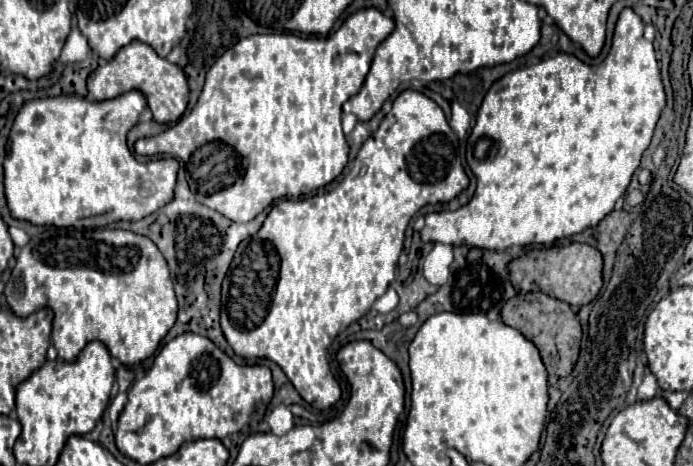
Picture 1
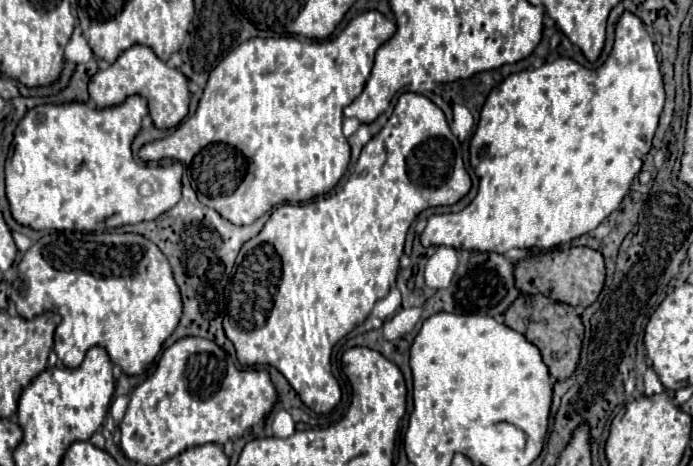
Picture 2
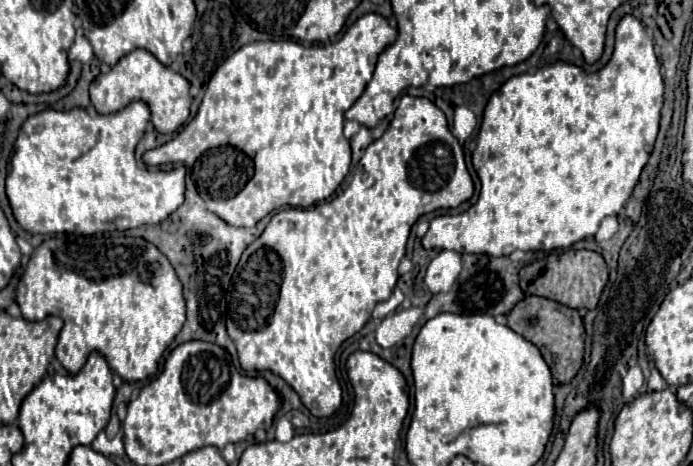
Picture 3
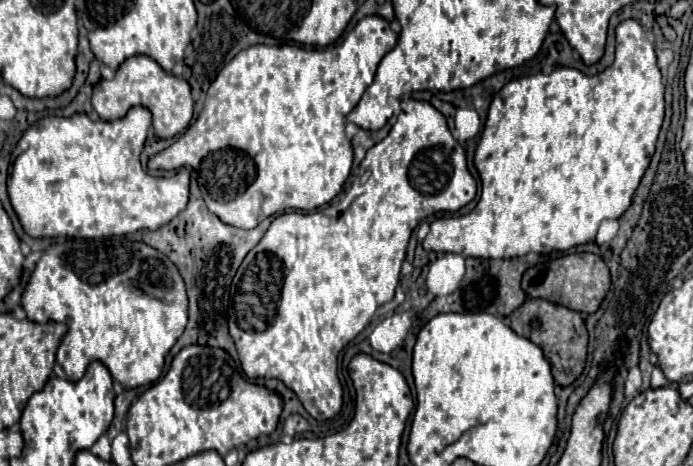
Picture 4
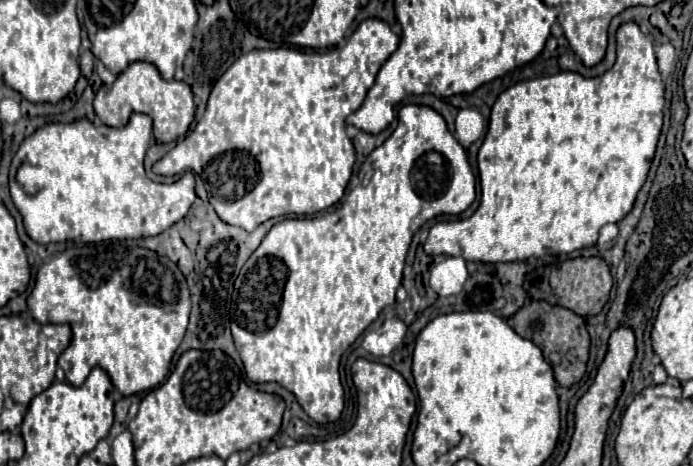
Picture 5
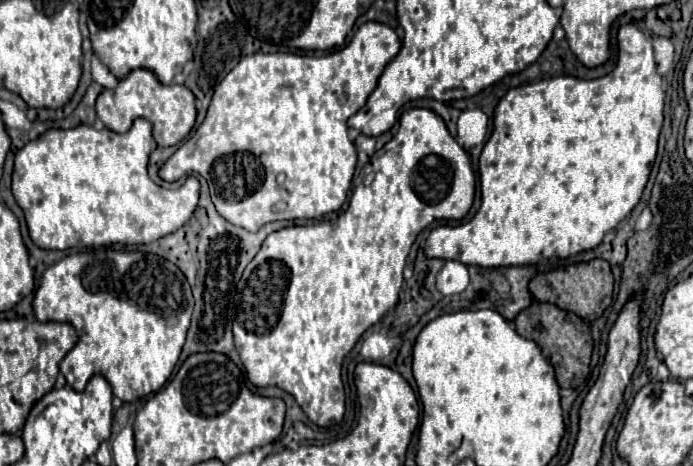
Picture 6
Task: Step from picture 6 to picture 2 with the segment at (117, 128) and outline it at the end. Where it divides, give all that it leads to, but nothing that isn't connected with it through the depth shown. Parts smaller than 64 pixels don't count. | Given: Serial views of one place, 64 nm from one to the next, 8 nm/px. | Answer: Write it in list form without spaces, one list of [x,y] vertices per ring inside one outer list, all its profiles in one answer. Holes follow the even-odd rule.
[[[134,44],[128,50],[124,50],[114,64],[110,64],[106,70],[98,70],[88,84],[90,100],[98,108],[114,106],[120,104],[126,96],[140,94],[142,98],[148,100],[150,116],[158,128],[174,128],[178,126],[186,116],[188,116],[188,102],[190,102],[190,92],[188,92],[188,80],[186,76],[176,70],[166,66],[152,48]]]

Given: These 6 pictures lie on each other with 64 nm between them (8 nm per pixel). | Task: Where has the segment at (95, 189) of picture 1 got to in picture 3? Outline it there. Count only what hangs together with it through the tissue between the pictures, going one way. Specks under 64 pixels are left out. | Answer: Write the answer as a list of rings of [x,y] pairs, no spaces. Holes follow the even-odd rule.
[[[140,100],[130,102],[126,108],[122,108],[120,112],[114,112],[114,114],[96,114],[96,116],[90,116],[84,108],[72,108],[72,110],[66,110],[66,112],[48,108],[48,110],[42,110],[38,114],[30,116],[22,124],[22,128],[18,132],[18,140],[14,144],[14,156],[12,156],[12,162],[10,162],[10,172],[6,176],[6,194],[8,194],[8,200],[10,200],[10,206],[12,206],[12,212],[14,212],[16,222],[24,230],[28,230],[30,234],[60,234],[60,232],[72,232],[72,234],[92,236],[92,234],[106,232],[106,230],[128,230],[128,228],[138,228],[142,224],[158,224],[164,218],[168,218],[184,202],[184,174],[186,174],[186,170],[184,170],[182,164],[174,166],[170,172],[148,172],[148,170],[138,168],[136,158],[134,158],[134,148],[140,142],[148,120],[150,120],[150,110]]]

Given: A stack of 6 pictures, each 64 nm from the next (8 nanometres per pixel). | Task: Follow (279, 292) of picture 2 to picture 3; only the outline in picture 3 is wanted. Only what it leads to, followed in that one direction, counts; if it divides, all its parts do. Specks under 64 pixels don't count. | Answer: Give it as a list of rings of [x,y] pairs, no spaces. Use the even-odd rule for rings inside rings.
[[[404,94],[400,98],[400,104],[398,104],[398,108],[394,112],[394,118],[392,118],[390,126],[386,128],[386,132],[382,134],[382,138],[374,140],[366,148],[366,152],[364,152],[362,160],[358,162],[358,168],[356,168],[350,184],[345,187],[345,179],[342,184],[344,185],[344,190],[338,192],[330,200],[318,202],[316,206],[310,206],[310,208],[284,208],[284,210],[280,210],[280,212],[276,212],[272,216],[272,220],[268,222],[268,226],[262,232],[262,236],[244,250],[244,254],[240,258],[240,266],[236,268],[236,272],[232,276],[234,288],[232,288],[230,314],[228,314],[228,320],[226,320],[228,336],[232,338],[232,342],[238,348],[240,366],[246,372],[252,372],[252,370],[272,370],[274,374],[282,376],[296,390],[296,394],[300,396],[302,404],[314,416],[330,416],[330,414],[334,414],[338,410],[338,406],[342,402],[342,390],[340,390],[340,384],[336,382],[336,374],[334,374],[334,354],[336,354],[338,346],[346,338],[354,336],[366,324],[366,320],[370,318],[370,312],[374,310],[374,306],[378,302],[390,298],[392,288],[396,286],[396,280],[398,280],[398,264],[400,264],[400,260],[404,256],[406,240],[408,240],[408,232],[410,232],[412,224],[426,212],[432,212],[432,210],[438,210],[438,208],[456,208],[458,204],[468,200],[472,196],[472,192],[474,192],[472,178],[470,178],[468,168],[464,164],[462,146],[452,136],[444,112],[440,108],[436,108],[428,98],[418,98],[418,96],[408,96],[408,94]]]

